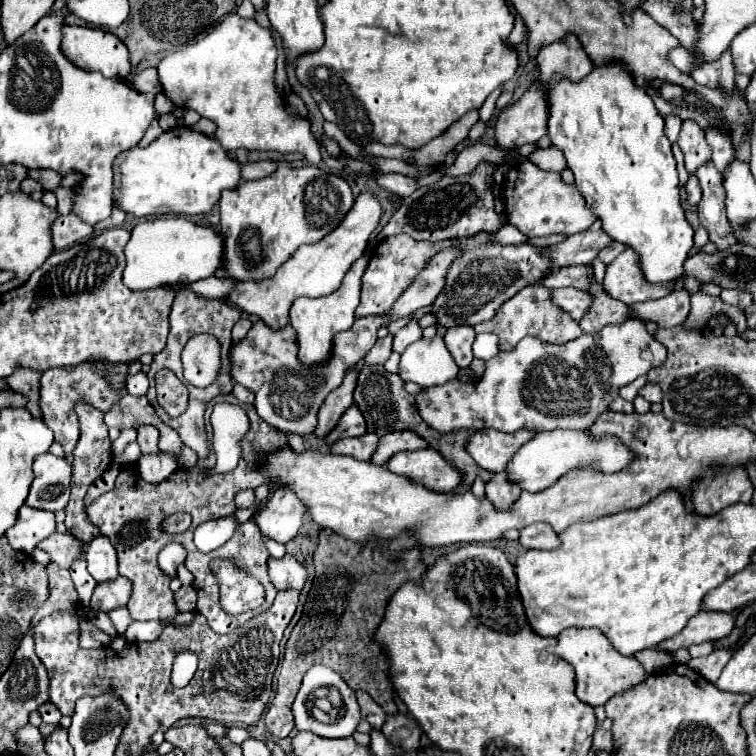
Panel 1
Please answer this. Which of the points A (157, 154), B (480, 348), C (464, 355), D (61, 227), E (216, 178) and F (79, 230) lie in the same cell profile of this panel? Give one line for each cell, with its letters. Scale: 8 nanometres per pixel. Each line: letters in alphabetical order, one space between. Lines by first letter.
A E
B
C
D F

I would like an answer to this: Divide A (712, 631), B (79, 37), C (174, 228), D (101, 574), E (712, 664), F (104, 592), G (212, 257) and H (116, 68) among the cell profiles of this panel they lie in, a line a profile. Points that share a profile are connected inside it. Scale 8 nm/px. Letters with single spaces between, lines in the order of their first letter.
A
B H
C G
D
E
F

